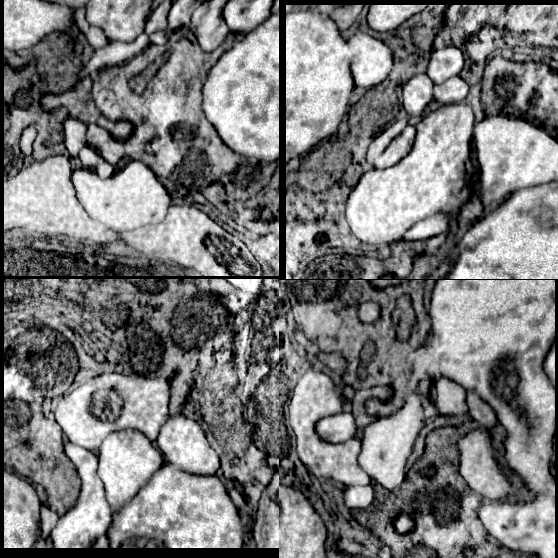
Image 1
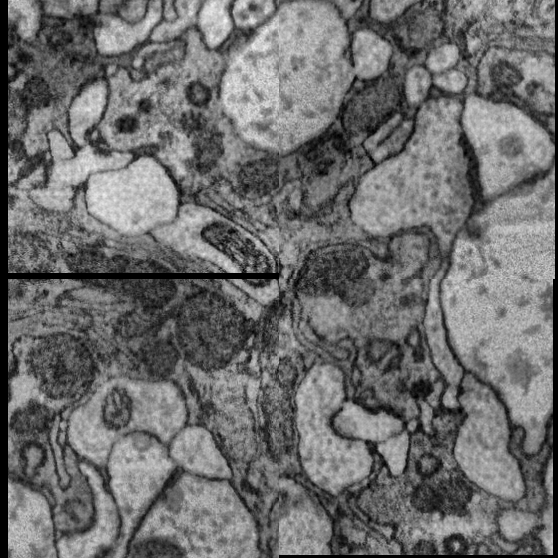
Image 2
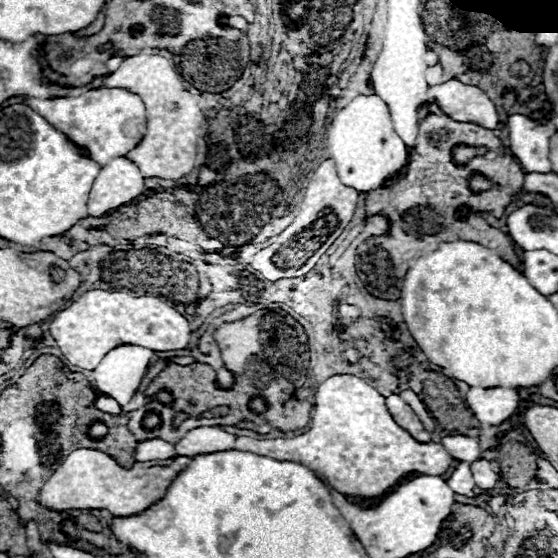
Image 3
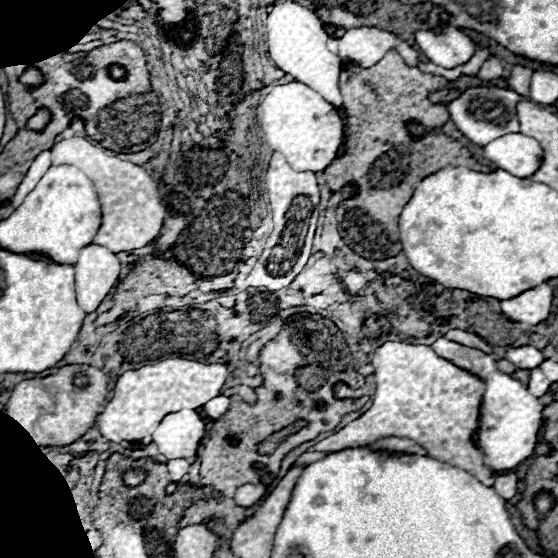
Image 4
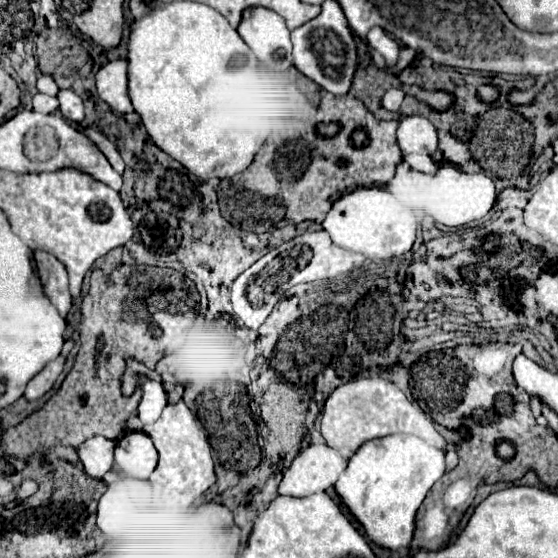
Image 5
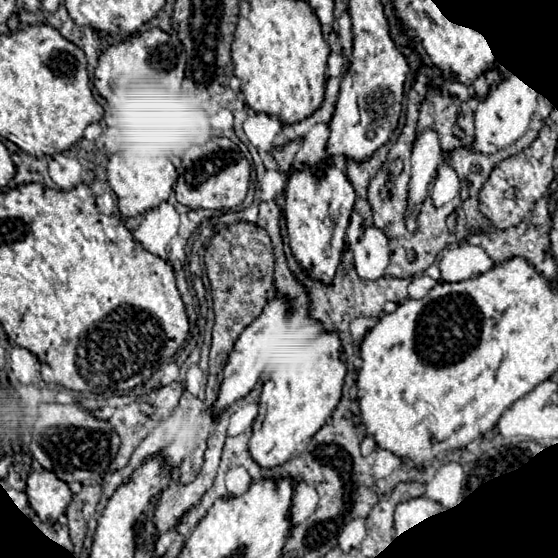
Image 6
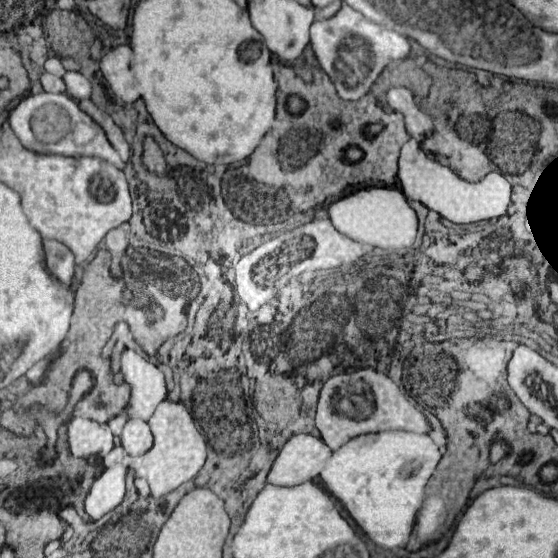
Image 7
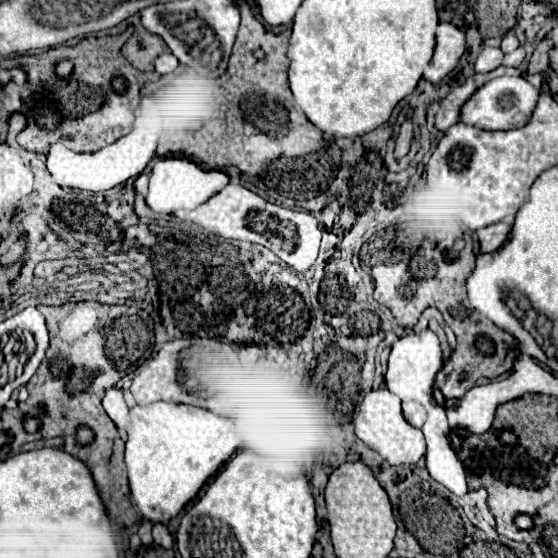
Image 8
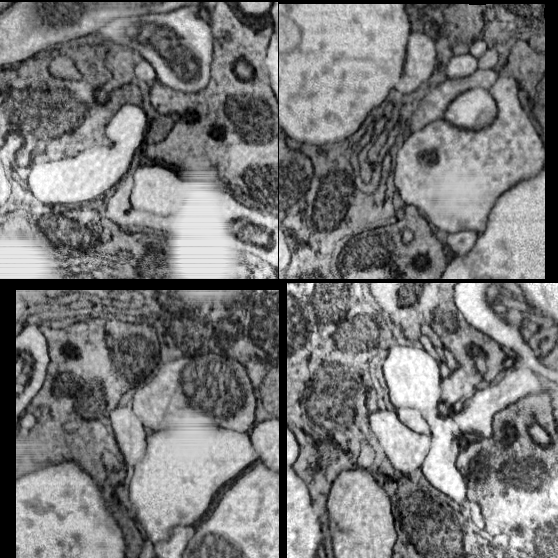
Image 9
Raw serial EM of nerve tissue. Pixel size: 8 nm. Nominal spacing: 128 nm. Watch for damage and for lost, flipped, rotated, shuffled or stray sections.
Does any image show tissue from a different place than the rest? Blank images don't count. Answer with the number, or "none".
6

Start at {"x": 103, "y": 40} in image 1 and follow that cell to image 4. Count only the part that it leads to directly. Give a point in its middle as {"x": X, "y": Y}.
{"x": 449, "y": 47}

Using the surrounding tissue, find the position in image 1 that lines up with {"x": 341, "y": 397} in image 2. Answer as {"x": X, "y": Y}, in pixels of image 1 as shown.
{"x": 343, "y": 400}

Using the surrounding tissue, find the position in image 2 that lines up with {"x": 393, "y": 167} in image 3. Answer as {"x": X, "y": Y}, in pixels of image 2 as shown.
{"x": 164, "y": 168}

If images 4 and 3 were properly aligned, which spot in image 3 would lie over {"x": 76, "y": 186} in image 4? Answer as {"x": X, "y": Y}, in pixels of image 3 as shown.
{"x": 138, "y": 106}

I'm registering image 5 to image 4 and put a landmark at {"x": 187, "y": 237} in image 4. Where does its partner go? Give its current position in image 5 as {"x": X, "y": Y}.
{"x": 320, "y": 374}

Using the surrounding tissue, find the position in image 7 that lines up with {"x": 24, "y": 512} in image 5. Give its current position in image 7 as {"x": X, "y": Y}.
{"x": 22, "y": 494}

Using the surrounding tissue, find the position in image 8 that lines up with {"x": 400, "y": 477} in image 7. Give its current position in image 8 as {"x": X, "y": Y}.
{"x": 146, "y": 447}

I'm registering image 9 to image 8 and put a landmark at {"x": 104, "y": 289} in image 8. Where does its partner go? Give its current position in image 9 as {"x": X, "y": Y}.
{"x": 100, "y": 311}

